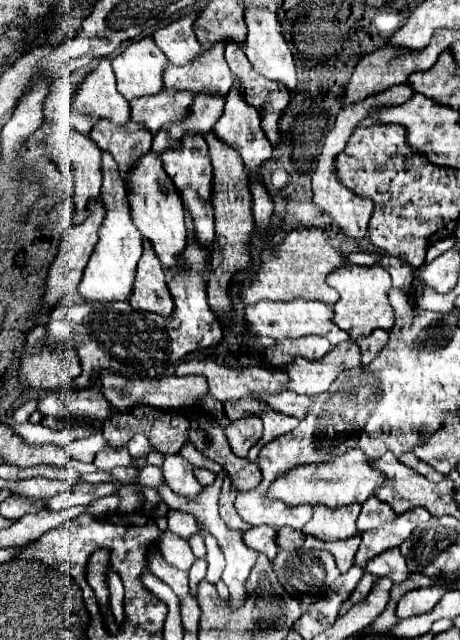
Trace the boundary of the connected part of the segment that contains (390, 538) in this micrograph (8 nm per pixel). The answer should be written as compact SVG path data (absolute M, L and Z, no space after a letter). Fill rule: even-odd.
M414 508L414 510L408 510L408 512L400 514L388 526L380 526L378 530L364 532L362 534L362 544L360 544L360 548L356 552L356 558L354 558L354 566L364 570L366 564L370 562L370 558L376 558L382 552L400 546L420 522L428 522L430 518L432 516L430 516L428 510Z

